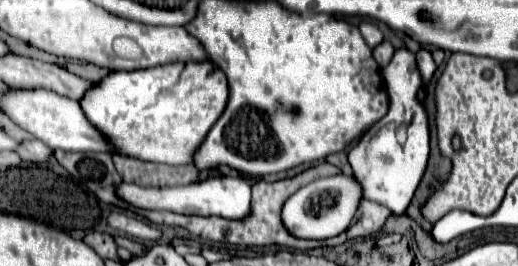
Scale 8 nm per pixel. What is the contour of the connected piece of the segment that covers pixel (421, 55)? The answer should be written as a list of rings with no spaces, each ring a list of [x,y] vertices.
[[[421,48],[421,52],[417,52],[417,66],[419,66],[419,70],[421,70],[423,82],[427,82],[427,80],[433,76],[435,68],[437,68],[437,64],[435,64],[431,52],[425,50],[425,48]]]

